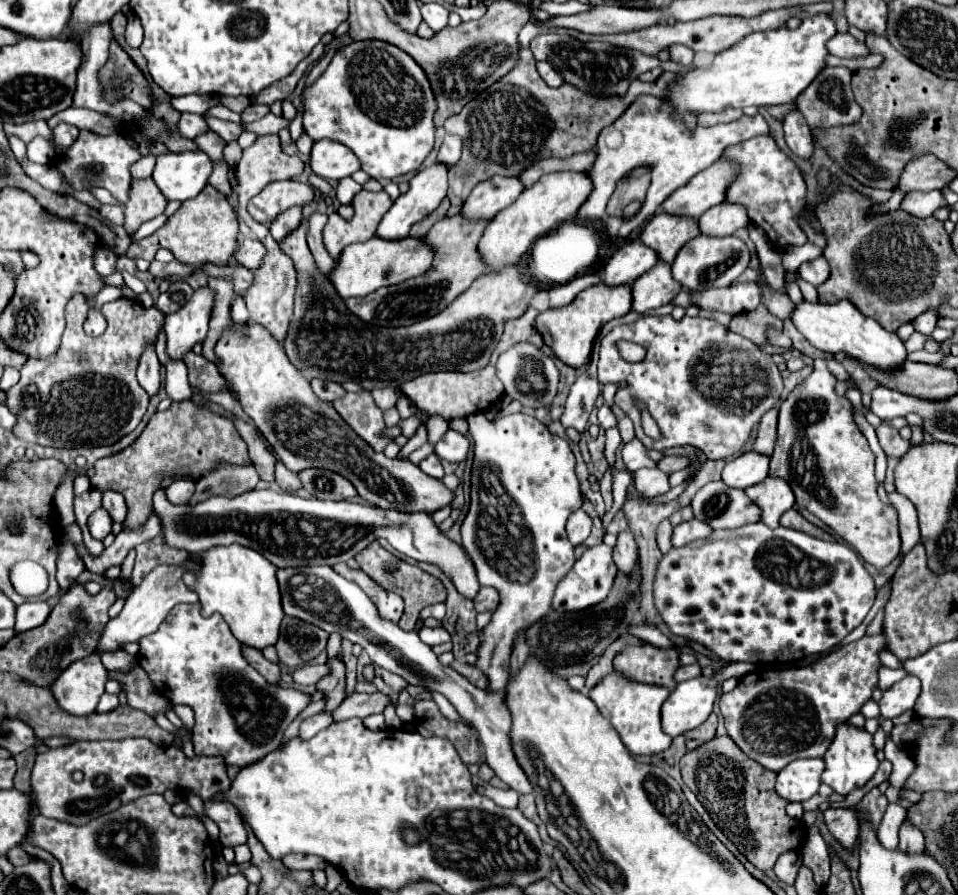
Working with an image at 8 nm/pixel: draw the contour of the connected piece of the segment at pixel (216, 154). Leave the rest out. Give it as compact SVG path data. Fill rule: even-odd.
M207 131L205 135L199 135L199 137L195 139L195 145L197 145L201 151L205 151L205 153L211 157L213 163L223 161L223 147L225 147L227 143L225 143L217 133Z

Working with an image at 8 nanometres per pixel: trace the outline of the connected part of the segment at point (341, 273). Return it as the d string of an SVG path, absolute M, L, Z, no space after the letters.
M373 237L365 243L355 243L345 247L329 279L333 281L337 293L343 299L361 297L377 291L379 287L397 285L405 279L423 275L425 271L429 271L433 257L435 257L435 249L423 237L403 237L401 241L387 241L381 237Z

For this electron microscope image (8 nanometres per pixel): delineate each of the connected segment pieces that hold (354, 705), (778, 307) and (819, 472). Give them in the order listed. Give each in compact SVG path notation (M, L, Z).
M351 693L343 699L343 703L333 711L333 721L345 721L345 719L365 719L373 713L383 713L383 709L389 705L387 695L383 693L375 693L375 695L367 695L367 693Z
M765 285L765 295L763 295L763 303L767 305L767 309L779 317L781 321L789 321L791 319L791 313L795 309L795 305L791 303L791 299L783 293L777 293L773 291L769 285Z
M815 359L815 371L797 385L779 407L779 425L777 425L777 443L771 455L771 475L781 477L789 483L795 493L795 503L799 509L807 509L817 515L825 525L829 525L839 537L843 537L867 563L875 565L877 569L887 567L901 549L899 539L899 525L897 525L897 511L889 505L883 505L877 497L875 485L875 455L869 449L867 439L857 429L851 403L845 397L835 395L837 379L829 373L823 359Z

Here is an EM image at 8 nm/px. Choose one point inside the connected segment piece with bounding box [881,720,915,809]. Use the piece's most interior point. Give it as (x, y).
(903, 765)

